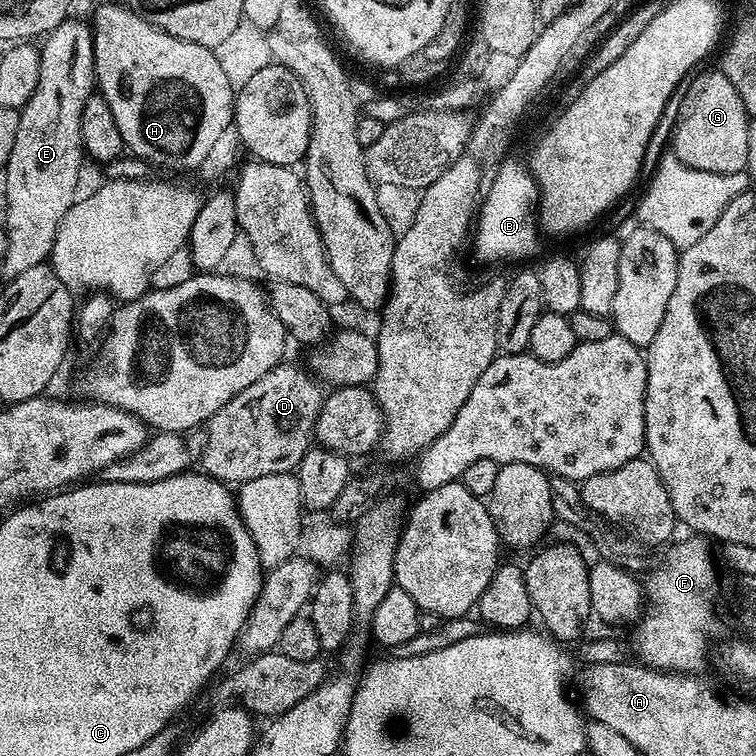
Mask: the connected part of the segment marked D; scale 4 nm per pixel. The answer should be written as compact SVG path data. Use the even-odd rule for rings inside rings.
M287 360L281 361L253 385L246 386L242 393L226 402L206 422L206 448L200 454L201 469L216 480L236 486L269 474L292 472L312 446L317 416L325 395L321 383L303 365L300 367Z

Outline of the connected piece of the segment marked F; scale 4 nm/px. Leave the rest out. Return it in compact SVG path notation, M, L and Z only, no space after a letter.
M699 534L685 537L685 540L677 539L667 549L669 552L652 569L647 569L648 577L642 580L646 603L642 615L635 621L636 633L630 637L630 644L639 663L649 668L700 674L705 671L708 643L716 628L716 591L720 580L716 577L716 560L712 557L713 545Z

